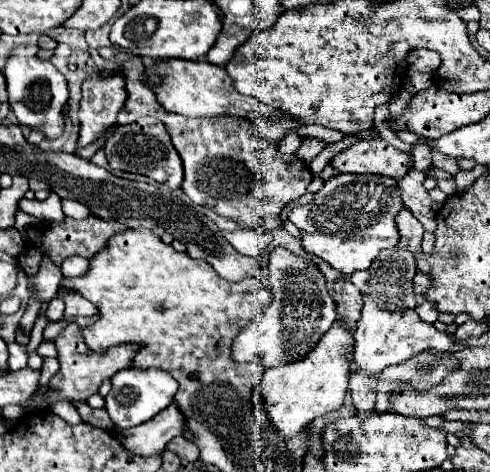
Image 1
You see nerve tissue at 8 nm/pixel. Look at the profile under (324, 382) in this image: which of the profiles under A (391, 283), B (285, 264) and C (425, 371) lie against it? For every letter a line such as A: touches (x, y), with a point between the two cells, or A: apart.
A: touches (350, 371)
B: touches (306, 354)
C: apart

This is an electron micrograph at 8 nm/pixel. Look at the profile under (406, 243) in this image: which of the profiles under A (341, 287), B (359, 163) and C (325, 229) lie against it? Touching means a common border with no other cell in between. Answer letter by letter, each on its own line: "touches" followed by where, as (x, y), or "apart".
A: apart
B: apart
C: touches (396, 225)

